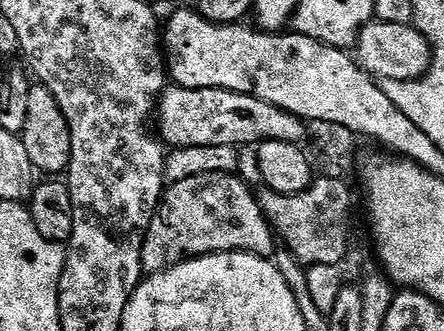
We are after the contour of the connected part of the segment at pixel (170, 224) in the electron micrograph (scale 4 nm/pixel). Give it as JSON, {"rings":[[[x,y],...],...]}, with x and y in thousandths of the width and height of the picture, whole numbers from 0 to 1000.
{"rings":[[[525,523],[439,529],[387,550],[374,568],[327,701],[318,807],[329,828],[363,825],[408,789],[459,776],[464,764],[617,773],[619,707],[588,631],[588,610]]]}

